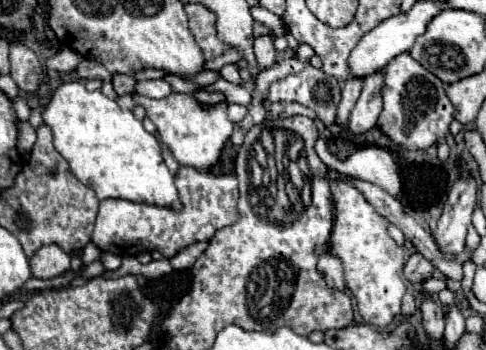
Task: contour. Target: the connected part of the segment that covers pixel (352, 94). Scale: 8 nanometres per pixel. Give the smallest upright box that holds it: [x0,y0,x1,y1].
[336,77,362,127]

